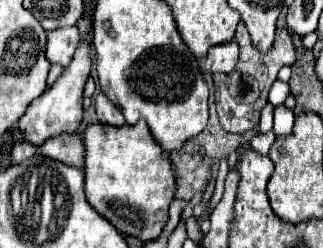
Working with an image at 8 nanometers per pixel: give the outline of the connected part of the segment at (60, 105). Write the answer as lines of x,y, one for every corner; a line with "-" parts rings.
84,19
78,21
78,29
82,31
82,47
78,47
74,61
64,69
62,77
50,89
46,89
38,99
34,99
34,103
26,109
26,113
18,121
24,141
34,143
34,147
40,147
50,137
56,137
62,133
74,133
82,121
82,89
84,89
84,83
90,75
90,47
86,41
88,29
86,29

